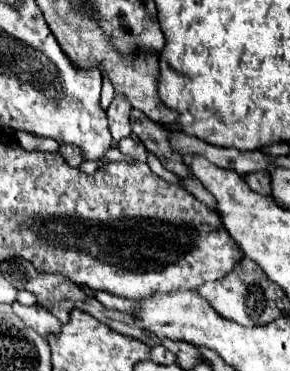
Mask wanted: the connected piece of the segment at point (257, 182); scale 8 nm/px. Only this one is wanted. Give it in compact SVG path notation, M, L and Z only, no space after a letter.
M252 172L252 174L244 176L244 178L246 178L248 186L254 192L258 192L262 196L272 196L272 186L270 186L270 174L268 172Z

